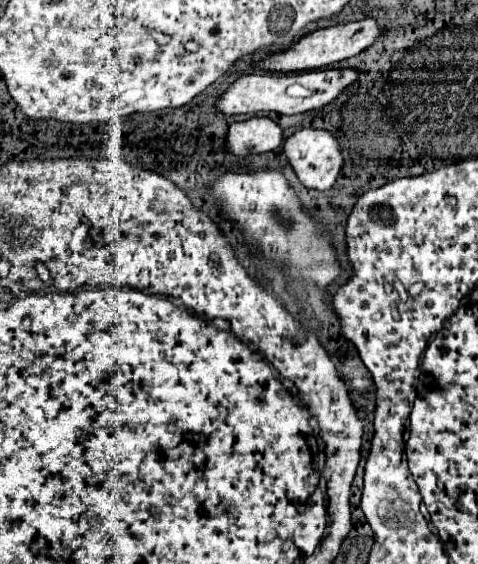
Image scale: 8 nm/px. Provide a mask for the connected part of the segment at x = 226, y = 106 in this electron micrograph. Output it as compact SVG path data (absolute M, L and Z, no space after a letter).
M316 70L316 72L304 72L304 74L244 74L236 78L214 102L216 110L224 116L238 116L248 114L254 116L258 112L278 112L278 114L302 114L308 110L322 108L324 104L332 102L348 84L352 84L358 78L356 70Z

